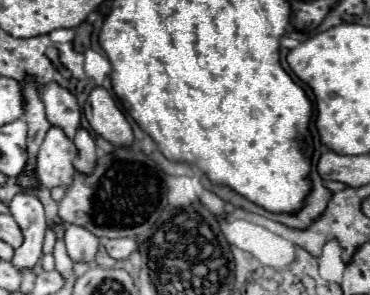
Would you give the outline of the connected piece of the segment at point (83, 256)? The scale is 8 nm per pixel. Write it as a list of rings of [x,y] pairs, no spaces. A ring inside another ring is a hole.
[[[68,224],[64,238],[66,238],[68,256],[72,258],[72,262],[94,264],[94,256],[96,256],[98,248],[100,248],[100,238],[98,236],[94,236],[92,232],[88,232],[82,226]]]

